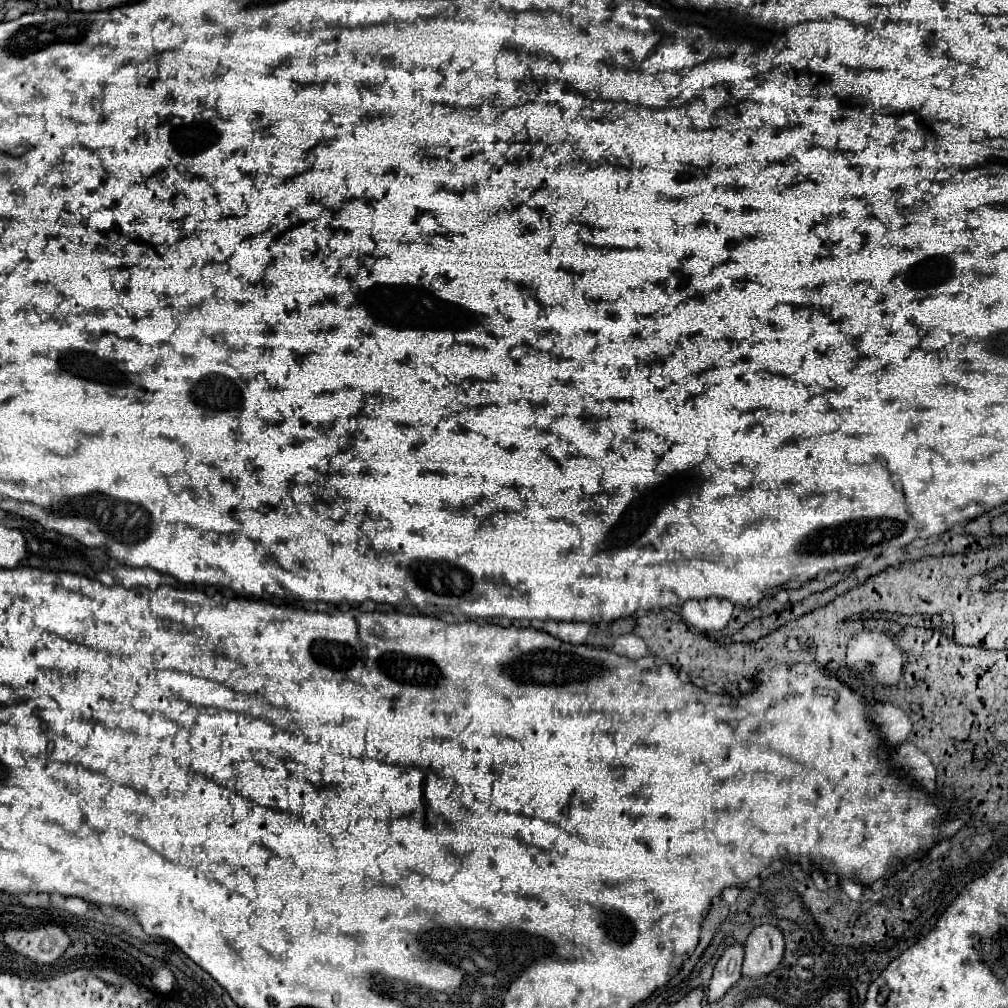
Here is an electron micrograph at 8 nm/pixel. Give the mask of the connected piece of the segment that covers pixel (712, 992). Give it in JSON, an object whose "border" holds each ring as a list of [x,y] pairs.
{"border":[[[732,942],[730,946],[726,946],[724,954],[720,956],[720,960],[714,966],[714,974],[708,986],[708,1002],[716,1002],[718,998],[722,998],[732,984],[736,984],[736,980],[742,976],[740,968],[742,968],[742,960],[744,960],[744,946]]]}

